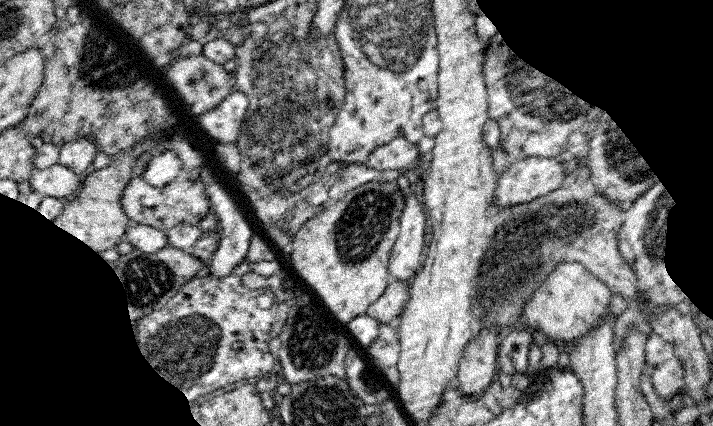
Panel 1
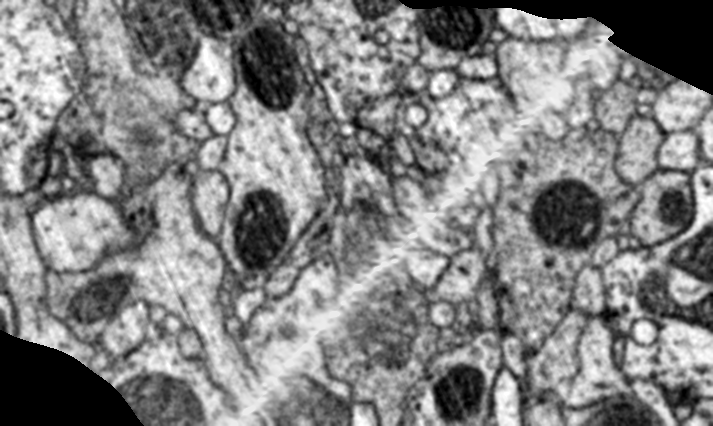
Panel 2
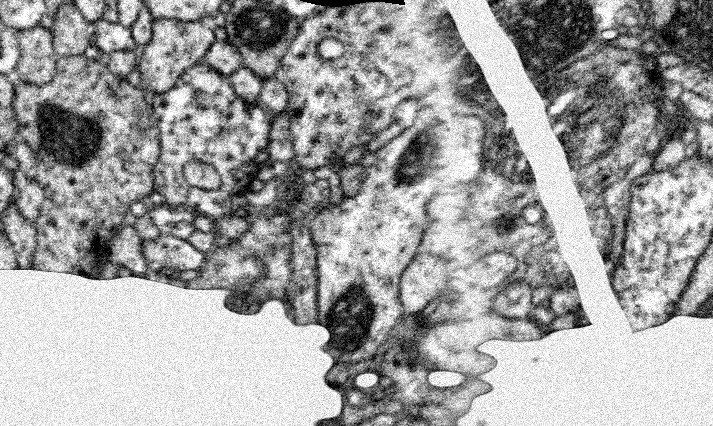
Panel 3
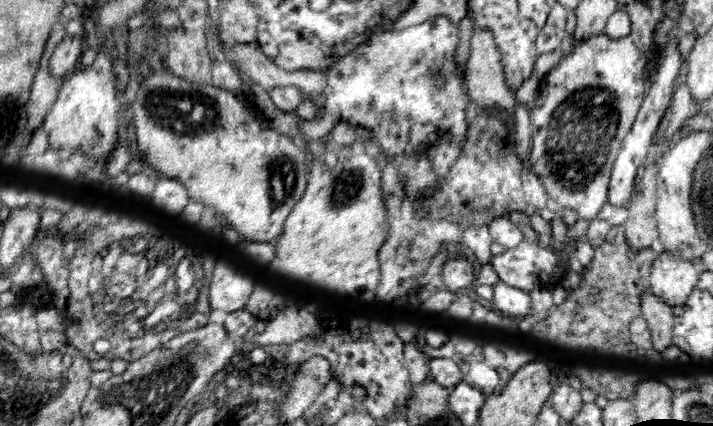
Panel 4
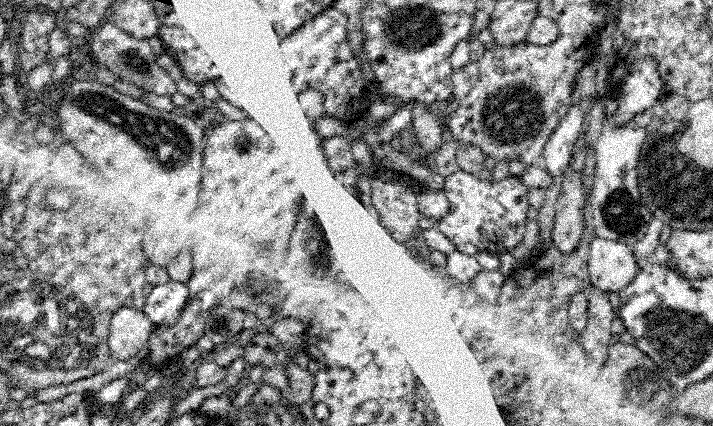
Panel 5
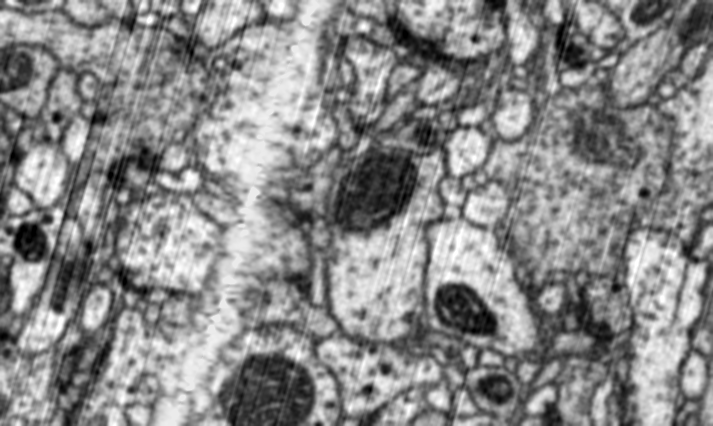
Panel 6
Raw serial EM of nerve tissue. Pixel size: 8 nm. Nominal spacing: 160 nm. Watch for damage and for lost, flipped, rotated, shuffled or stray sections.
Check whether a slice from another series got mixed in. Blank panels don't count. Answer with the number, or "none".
none

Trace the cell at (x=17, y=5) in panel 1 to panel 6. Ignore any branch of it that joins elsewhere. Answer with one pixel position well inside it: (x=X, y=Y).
(x=18, y=77)

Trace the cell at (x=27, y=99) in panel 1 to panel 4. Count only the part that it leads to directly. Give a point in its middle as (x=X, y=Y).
(x=652, y=402)

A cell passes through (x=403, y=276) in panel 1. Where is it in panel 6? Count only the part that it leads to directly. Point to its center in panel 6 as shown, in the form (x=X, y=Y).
(x=486, y=206)

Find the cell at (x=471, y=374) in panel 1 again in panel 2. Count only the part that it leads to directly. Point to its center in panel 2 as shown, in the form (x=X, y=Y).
(x=108, y=174)

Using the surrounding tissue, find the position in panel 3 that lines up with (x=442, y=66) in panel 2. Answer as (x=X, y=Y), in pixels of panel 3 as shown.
(x=261, y=79)

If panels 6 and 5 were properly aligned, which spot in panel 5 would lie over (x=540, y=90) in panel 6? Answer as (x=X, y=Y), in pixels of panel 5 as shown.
(x=108, y=367)

